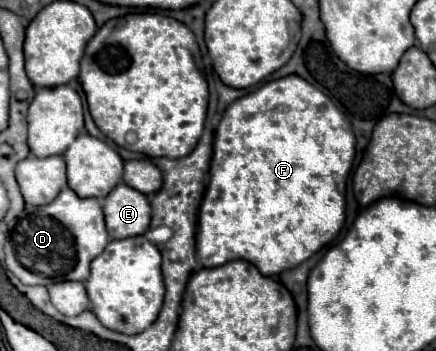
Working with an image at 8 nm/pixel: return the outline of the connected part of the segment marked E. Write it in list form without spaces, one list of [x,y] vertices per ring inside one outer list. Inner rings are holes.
[[[119,183],[105,199],[103,213],[111,239],[143,235],[149,229],[151,205],[143,193]]]

